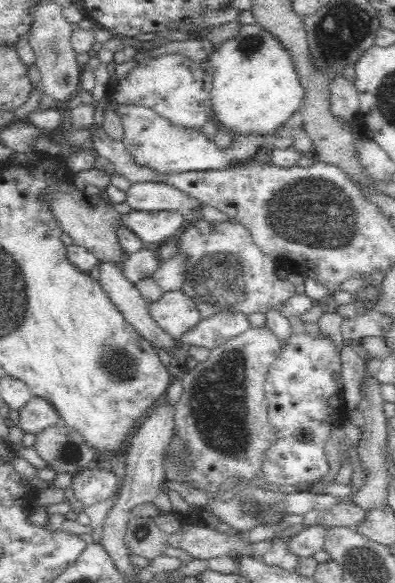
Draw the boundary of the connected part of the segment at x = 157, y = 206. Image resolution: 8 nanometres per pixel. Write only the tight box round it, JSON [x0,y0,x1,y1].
[126,181,203,225]

